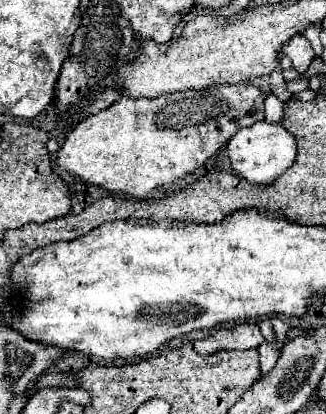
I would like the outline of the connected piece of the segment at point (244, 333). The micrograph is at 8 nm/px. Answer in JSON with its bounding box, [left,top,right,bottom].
[201,323,263,355]

